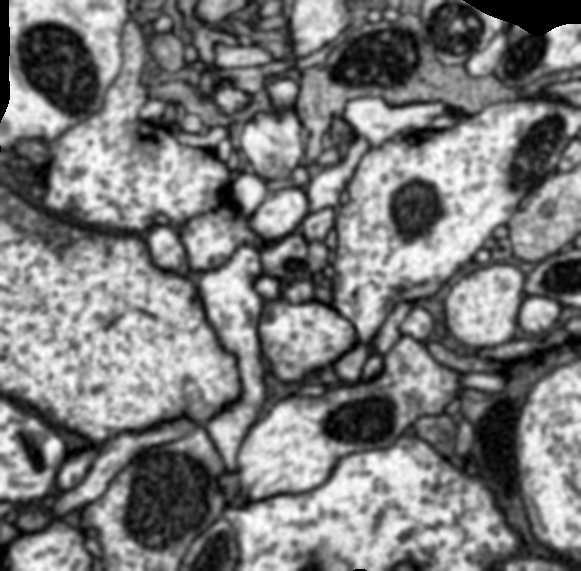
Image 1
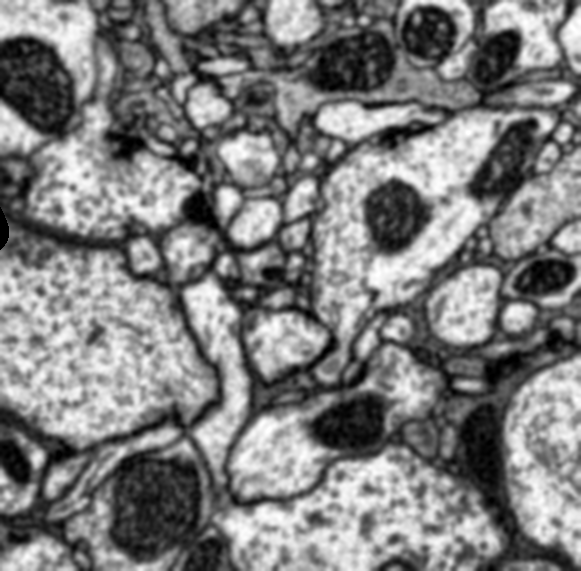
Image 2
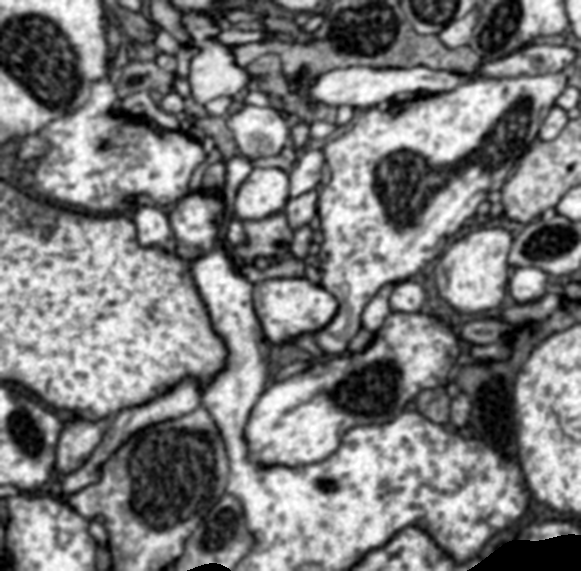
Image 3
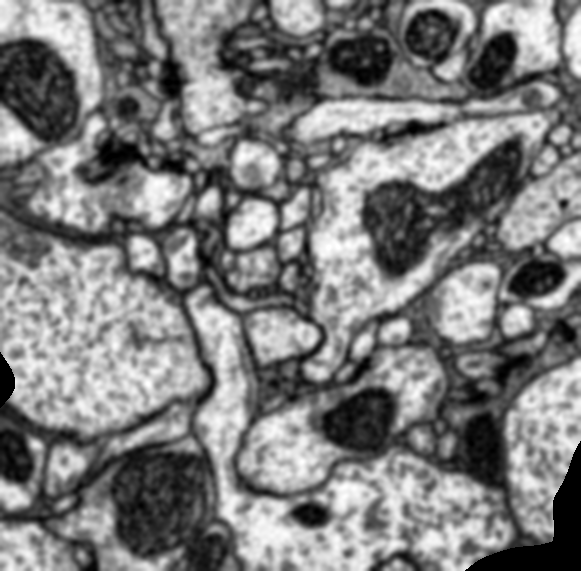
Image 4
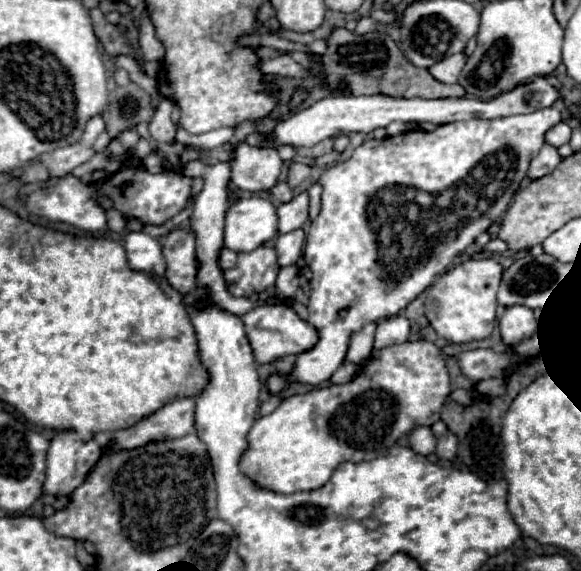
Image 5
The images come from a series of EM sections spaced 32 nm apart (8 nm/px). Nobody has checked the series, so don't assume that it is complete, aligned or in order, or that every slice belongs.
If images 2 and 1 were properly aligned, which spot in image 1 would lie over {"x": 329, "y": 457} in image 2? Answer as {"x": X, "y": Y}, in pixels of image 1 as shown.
{"x": 345, "y": 451}

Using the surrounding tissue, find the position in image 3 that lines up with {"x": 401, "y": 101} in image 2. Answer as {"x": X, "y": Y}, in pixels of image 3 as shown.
{"x": 407, "y": 68}

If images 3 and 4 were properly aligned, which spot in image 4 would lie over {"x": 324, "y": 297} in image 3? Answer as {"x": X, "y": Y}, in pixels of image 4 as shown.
{"x": 313, "y": 328}

